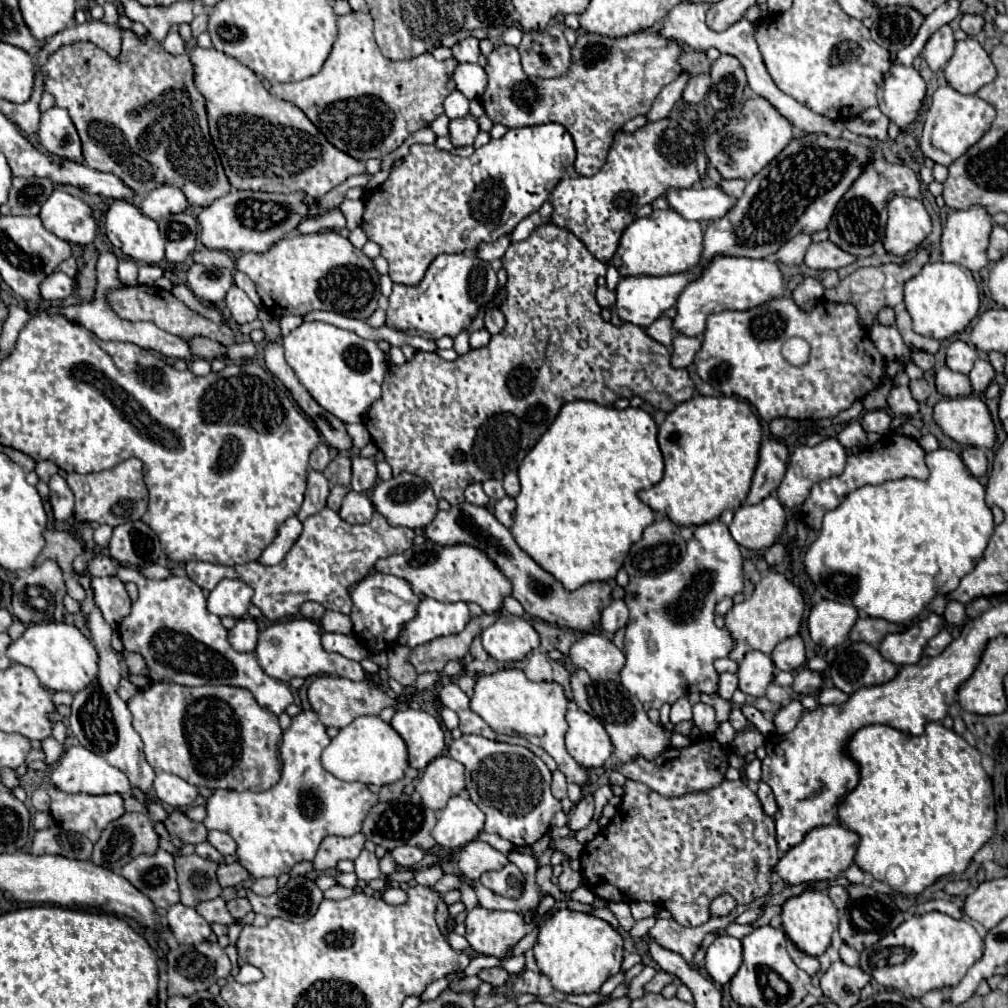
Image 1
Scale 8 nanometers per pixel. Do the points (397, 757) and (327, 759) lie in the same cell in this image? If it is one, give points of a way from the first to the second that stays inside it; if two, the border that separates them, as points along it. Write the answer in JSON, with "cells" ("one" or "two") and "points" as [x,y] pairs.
{"cells":"one","points":[[338,764]]}

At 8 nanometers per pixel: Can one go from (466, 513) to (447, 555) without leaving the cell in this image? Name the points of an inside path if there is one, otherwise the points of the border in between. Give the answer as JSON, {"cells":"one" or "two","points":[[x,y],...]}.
{"cells":"two","points":[[427,539],[443,546],[470,544],[483,550],[511,581],[512,597]]}

